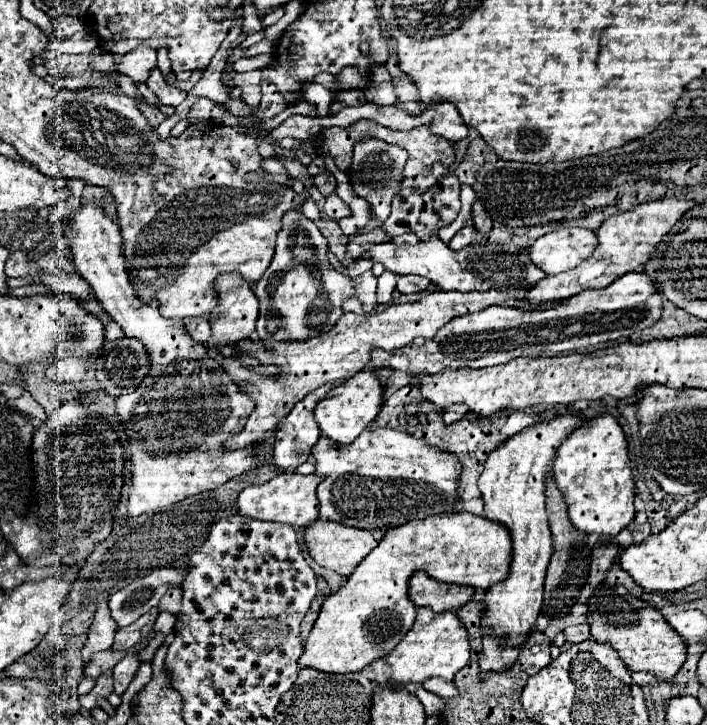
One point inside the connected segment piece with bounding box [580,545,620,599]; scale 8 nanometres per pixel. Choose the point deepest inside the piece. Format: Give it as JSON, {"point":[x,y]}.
{"point":[602,557]}

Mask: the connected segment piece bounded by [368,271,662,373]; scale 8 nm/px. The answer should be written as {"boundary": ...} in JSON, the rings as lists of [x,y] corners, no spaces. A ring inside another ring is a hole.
{"boundary":[[[630,273],[616,279],[604,289],[586,289],[570,299],[554,301],[548,309],[516,309],[516,307],[486,307],[482,311],[462,315],[454,323],[446,323],[434,339],[414,339],[410,347],[396,353],[374,351],[368,367],[392,367],[398,371],[430,371],[438,373],[446,367],[490,367],[506,363],[518,355],[530,355],[534,351],[566,353],[588,349],[598,343],[630,337],[660,319],[662,301],[654,299],[656,285],[644,273]]]}

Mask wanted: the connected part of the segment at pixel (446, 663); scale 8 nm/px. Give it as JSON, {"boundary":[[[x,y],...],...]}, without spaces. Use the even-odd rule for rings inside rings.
{"boundary":[[[420,607],[412,629],[404,635],[404,639],[394,647],[392,653],[372,663],[374,683],[380,687],[402,689],[408,683],[424,683],[432,677],[440,677],[444,681],[454,681],[454,675],[468,663],[468,635],[462,627],[460,619],[446,613],[434,613],[428,607]]]}

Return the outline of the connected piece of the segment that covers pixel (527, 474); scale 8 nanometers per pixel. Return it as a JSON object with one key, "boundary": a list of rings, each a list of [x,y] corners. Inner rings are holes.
{"boundary":[[[562,411],[556,413],[550,419],[540,419],[528,427],[524,427],[522,431],[518,431],[516,435],[512,435],[510,439],[506,439],[498,449],[494,449],[484,465],[484,471],[478,479],[478,487],[482,491],[482,499],[484,499],[484,515],[486,519],[498,521],[502,525],[506,525],[512,533],[512,565],[510,565],[510,575],[502,581],[496,583],[494,587],[490,587],[486,591],[486,615],[482,617],[482,625],[488,627],[486,635],[484,635],[484,655],[480,659],[480,669],[482,673],[486,671],[504,671],[506,667],[510,667],[510,663],[514,661],[514,657],[518,655],[518,647],[522,645],[522,639],[526,639],[526,631],[530,631],[530,627],[534,627],[536,617],[540,613],[542,607],[542,585],[544,585],[544,575],[546,575],[546,567],[548,561],[552,557],[552,537],[550,537],[550,529],[548,529],[548,515],[546,515],[546,507],[544,507],[544,491],[546,491],[546,477],[548,477],[548,469],[550,463],[556,455],[556,449],[560,447],[560,443],[582,425],[584,421],[578,417],[578,413],[574,411]],[[508,635],[508,643],[506,647],[500,647],[496,643],[492,643],[494,637],[502,637]]]}

